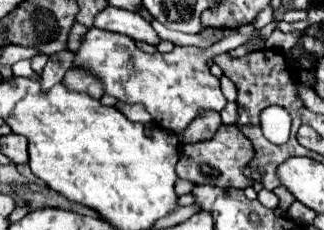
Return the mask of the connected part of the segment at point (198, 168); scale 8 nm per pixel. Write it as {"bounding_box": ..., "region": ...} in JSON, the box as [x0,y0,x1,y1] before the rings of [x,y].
{"bounding_box":[177,126,255,188],"region":[[[221,126],[217,134],[211,140],[199,142],[199,144],[183,144],[179,148],[179,162],[177,162],[177,174],[183,180],[189,180],[193,184],[209,184],[219,188],[241,188],[253,186],[253,180],[247,178],[245,170],[251,164],[251,158],[255,156],[255,150],[251,142],[241,134],[237,126]]]}

